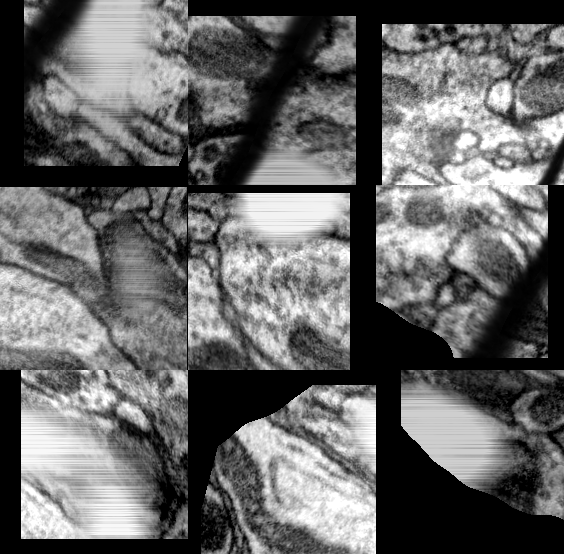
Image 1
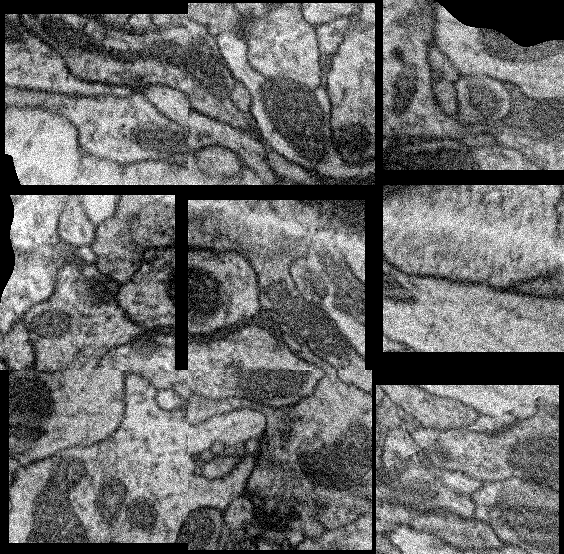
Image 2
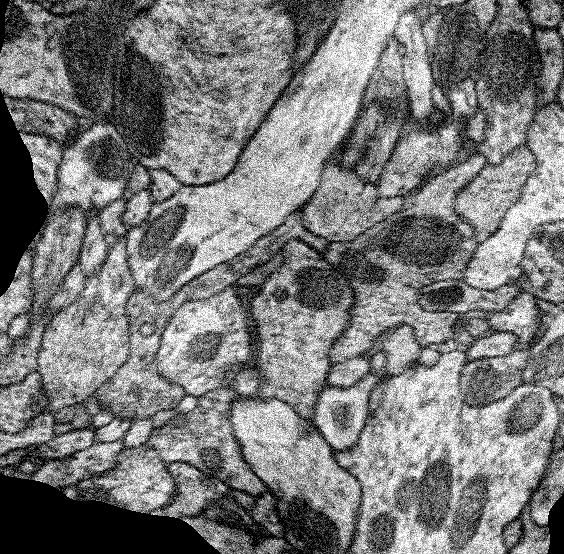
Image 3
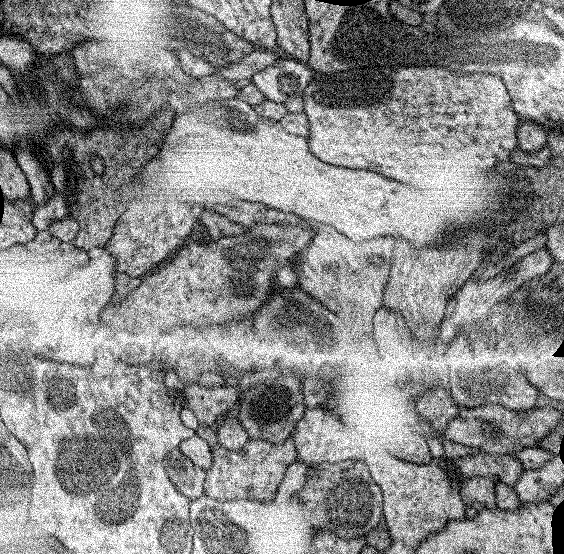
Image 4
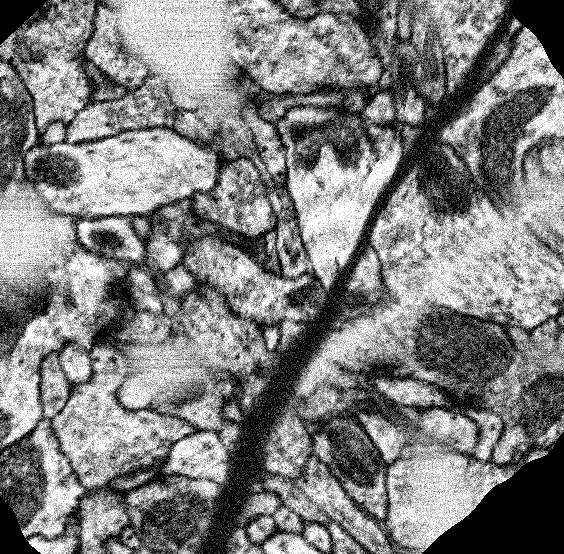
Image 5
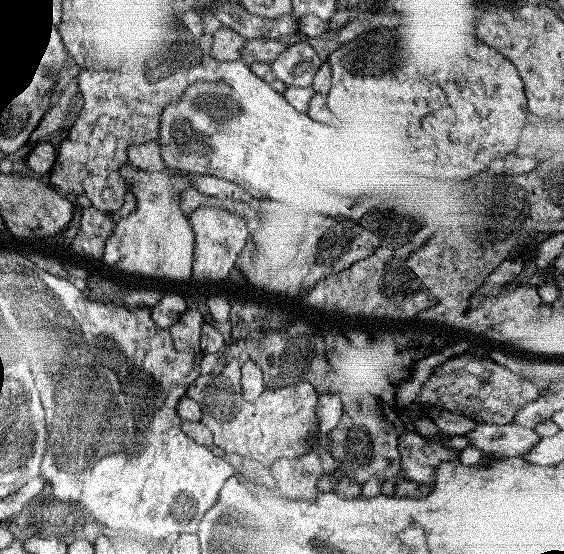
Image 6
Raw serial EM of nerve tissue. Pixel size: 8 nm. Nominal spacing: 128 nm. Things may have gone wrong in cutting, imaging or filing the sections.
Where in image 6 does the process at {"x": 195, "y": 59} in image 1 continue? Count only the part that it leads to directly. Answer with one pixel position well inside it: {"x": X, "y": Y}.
{"x": 324, "y": 248}

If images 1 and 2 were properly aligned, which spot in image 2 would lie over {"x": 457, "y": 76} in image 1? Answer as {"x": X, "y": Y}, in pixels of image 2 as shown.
{"x": 281, "y": 527}

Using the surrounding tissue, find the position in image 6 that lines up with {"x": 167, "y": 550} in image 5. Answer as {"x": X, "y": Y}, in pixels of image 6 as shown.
{"x": 376, "y": 490}

